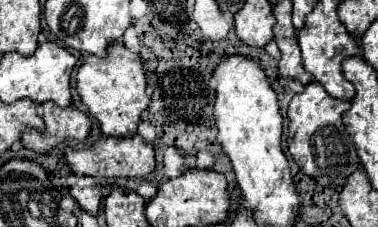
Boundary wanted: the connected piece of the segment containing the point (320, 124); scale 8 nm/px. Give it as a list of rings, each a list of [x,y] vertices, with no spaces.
[[[319,82],[305,86],[301,94],[295,94],[289,104],[289,154],[297,166],[323,188],[343,186],[345,180],[361,166],[357,150],[349,134],[345,136],[345,126],[341,122],[343,114],[351,108],[349,102],[341,102],[325,92]]]

